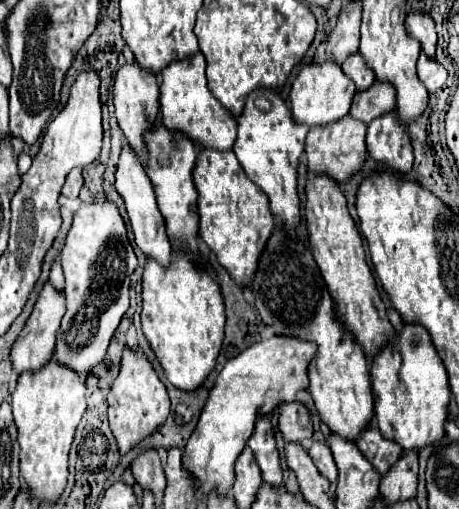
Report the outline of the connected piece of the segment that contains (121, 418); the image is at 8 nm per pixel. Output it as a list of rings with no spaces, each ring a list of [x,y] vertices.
[[[129,347],[123,349],[121,363],[119,363],[119,375],[115,377],[111,385],[107,403],[109,403],[109,425],[117,439],[121,453],[127,453],[141,439],[145,439],[155,429],[159,429],[169,415],[169,395],[157,371],[153,369],[147,357],[133,353]]]

